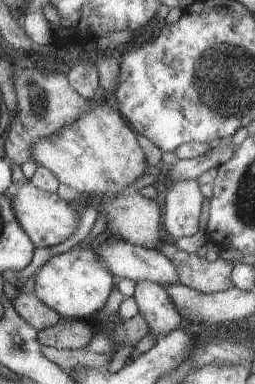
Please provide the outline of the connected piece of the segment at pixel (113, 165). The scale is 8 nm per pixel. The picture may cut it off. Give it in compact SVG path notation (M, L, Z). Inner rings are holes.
M103 97L92 100L97 101L97 106L90 113L70 127L62 128L34 144L32 155L38 165L48 168L58 178L59 183L93 196L119 195L153 168L148 165L143 147L139 144L138 133L123 114L112 110Z

